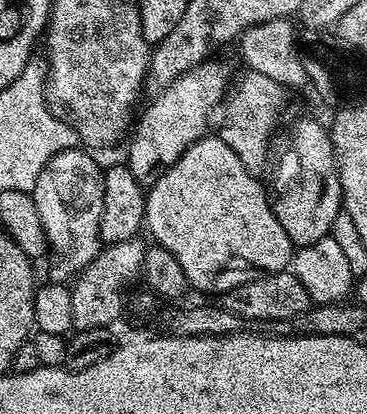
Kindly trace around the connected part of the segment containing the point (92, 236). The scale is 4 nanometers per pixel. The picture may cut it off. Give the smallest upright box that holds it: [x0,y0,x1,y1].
[31,148,105,282]

